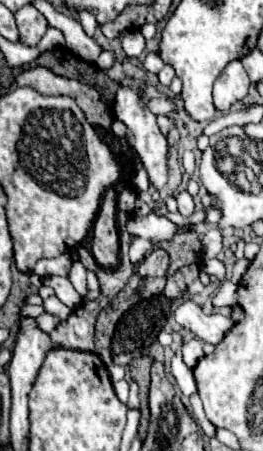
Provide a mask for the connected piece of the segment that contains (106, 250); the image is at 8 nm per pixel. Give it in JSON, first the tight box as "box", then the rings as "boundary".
{"box":[93,188,119,268],"boundary":[[[109,188],[103,196],[99,216],[93,226],[93,256],[99,266],[115,268],[119,264],[119,234],[115,224],[115,188]]]}

